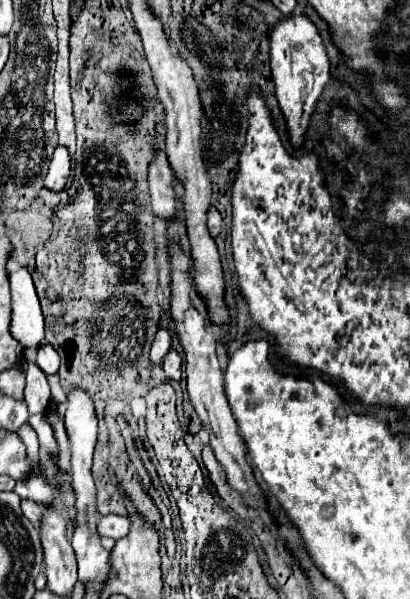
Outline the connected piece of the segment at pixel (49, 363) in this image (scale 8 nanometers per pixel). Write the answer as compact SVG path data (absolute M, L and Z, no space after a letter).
M47 342L41 344L41 348L37 348L37 356L35 356L35 362L39 364L39 368L45 372L45 374L55 374L59 370L59 354L55 352L55 348Z

